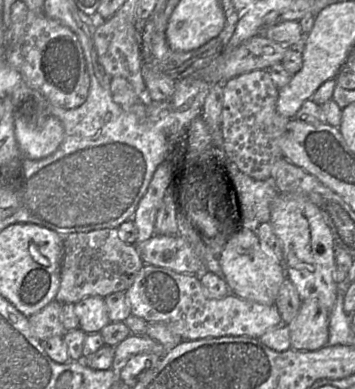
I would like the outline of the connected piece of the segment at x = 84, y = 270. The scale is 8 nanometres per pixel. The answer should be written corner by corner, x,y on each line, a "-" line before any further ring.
118,228
71,233
63,238
60,285
54,298
61,304
76,303
89,296
105,298
111,293
125,291
145,264
137,247
119,238

